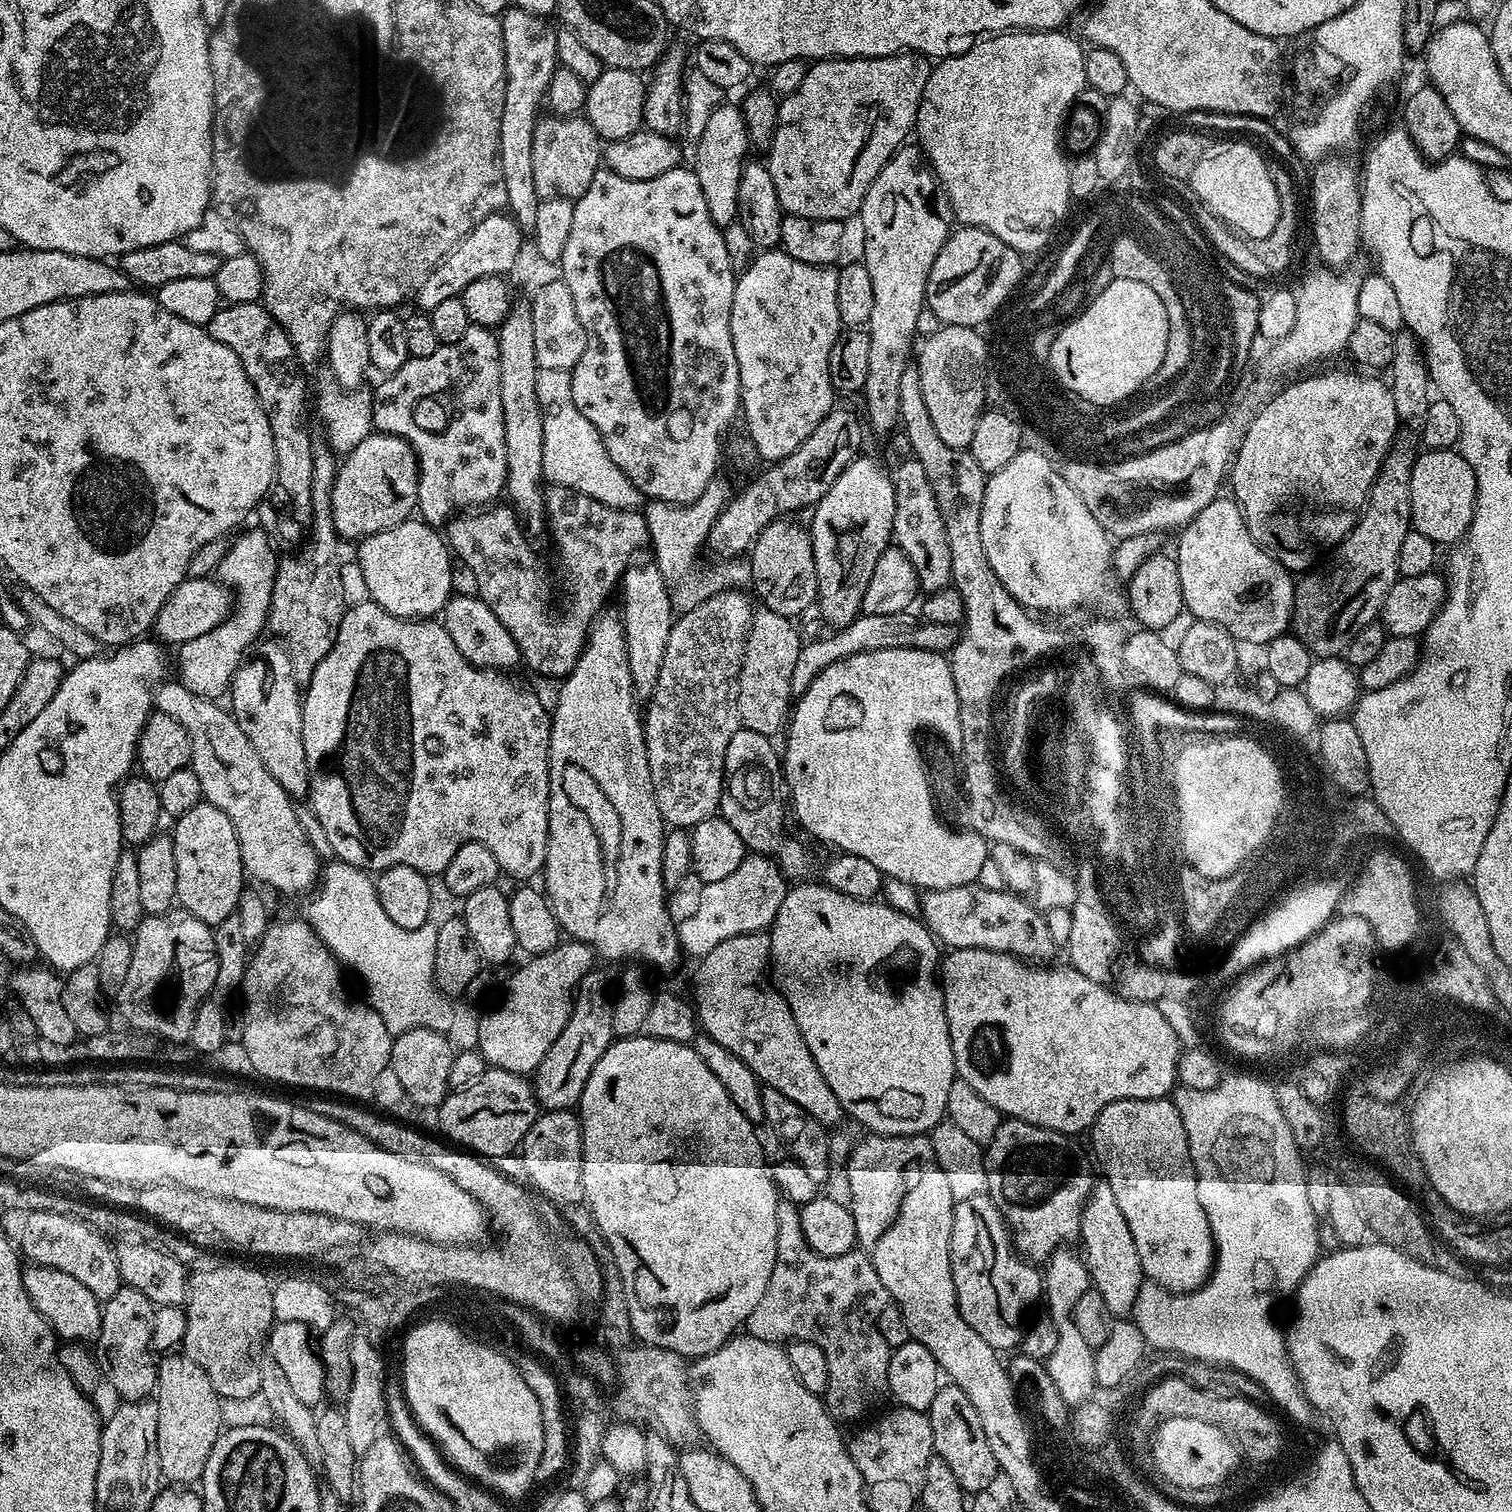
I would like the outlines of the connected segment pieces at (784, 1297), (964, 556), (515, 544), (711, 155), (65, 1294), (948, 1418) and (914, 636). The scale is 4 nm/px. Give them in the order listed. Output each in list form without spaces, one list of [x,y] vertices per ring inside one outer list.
[[[781,1198],[778,1202],[778,1250],[774,1262],[774,1274],[770,1274],[770,1283],[766,1285],[766,1294],[754,1306],[746,1325],[747,1335],[762,1338],[762,1342],[783,1345],[785,1342],[801,1340],[810,1342],[826,1354],[830,1366],[830,1382],[822,1399],[828,1413],[837,1421],[856,1420],[876,1408],[883,1402],[888,1390],[888,1363],[892,1357],[888,1344],[882,1338],[876,1323],[882,1310],[890,1303],[886,1286],[878,1278],[878,1270],[870,1262],[863,1250],[853,1250],[826,1258],[818,1254],[808,1244],[804,1236],[804,1224],[800,1221],[800,1210],[791,1201]]]
[[[909,366],[902,374],[898,393],[898,410],[900,411],[899,427],[902,432],[904,428],[904,436],[908,439],[909,446],[912,447],[911,455],[918,462],[922,462],[922,470],[926,470],[926,478],[930,478],[930,486],[934,490],[934,498],[938,498],[942,526],[946,526],[946,543],[950,545],[951,587],[956,588],[958,594],[962,594],[964,603],[962,631],[956,639],[956,645],[950,650],[952,677],[958,694],[962,732],[988,732],[988,703],[996,681],[1009,669],[1016,668],[1017,664],[1031,660],[1032,656],[1040,655],[1040,652],[1057,647],[1057,644],[1064,640],[1064,636],[1060,635],[1059,627],[1051,628],[1050,625],[1035,620],[1035,618],[1040,618],[1015,600],[1006,590],[1006,586],[1002,586],[998,574],[994,574],[986,558],[986,546],[982,538],[982,502],[986,494],[988,476],[982,470],[982,466],[974,462],[972,453],[967,448],[946,446],[946,442],[938,438],[938,430],[934,430],[934,422],[930,422],[930,414],[926,411],[926,402],[922,402],[922,382],[915,366]]]
[[[569,488],[547,489],[544,510],[550,526],[552,522],[552,540],[568,583],[568,609],[561,616],[555,616],[548,612],[548,580],[540,569],[535,550],[528,545],[529,537],[515,508],[496,507],[449,519],[446,543],[459,563],[474,570],[474,578],[478,578],[476,595],[494,610],[498,622],[510,630],[521,661],[540,676],[563,678],[583,652],[592,621],[605,611],[607,604],[604,603],[611,596],[613,599],[620,577],[633,563],[635,556],[632,555],[649,543],[643,511],[611,508]]]
[[[731,102],[718,105],[714,114],[710,114],[706,130],[702,130],[702,138],[695,141],[694,148],[694,171],[698,186],[702,186],[702,198],[706,198],[706,210],[710,210],[710,218],[714,218],[714,222],[721,226],[737,223],[738,182],[750,149],[743,111],[737,105],[735,108]]]
[[[28,1266],[23,1269],[24,1289],[30,1302],[52,1325],[53,1332],[64,1342],[92,1342],[100,1332],[101,1301],[78,1278],[62,1274],[62,1270],[50,1266]]]
[[[945,1383],[938,1394],[934,1394],[934,1402],[930,1402],[927,1414],[932,1431],[933,1453],[942,1462],[946,1462],[946,1466],[950,1466],[954,1478],[958,1478],[958,1486],[962,1486],[966,1494],[989,1491],[996,1476],[998,1480],[996,1459],[994,1454],[990,1454],[990,1442],[986,1442],[986,1433],[978,1419],[978,1410],[974,1410],[966,1393],[956,1384]]]
[[[915,611],[895,612],[894,614],[861,614],[854,618],[845,628],[837,628],[829,631],[829,636],[821,640],[812,640],[801,643],[798,650],[798,658],[794,661],[794,678],[790,678],[793,697],[799,698],[834,662],[842,658],[850,658],[854,654],[866,654],[870,650],[886,650],[887,648],[906,648],[906,642],[902,640],[924,640],[924,634],[936,634],[936,622],[921,619]]]

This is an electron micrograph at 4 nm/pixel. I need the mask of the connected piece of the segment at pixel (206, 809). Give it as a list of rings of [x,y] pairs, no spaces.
[[[201,802],[194,806],[194,810],[186,810],[186,814],[175,817],[174,824],[176,829],[171,829],[170,835],[174,842],[174,866],[178,866],[176,898],[179,907],[194,914],[194,918],[215,926],[222,922],[222,918],[234,915],[237,906],[240,905],[240,895],[246,887],[246,873],[238,846],[238,834],[234,830],[232,820],[226,814],[222,814],[218,806],[207,802]]]

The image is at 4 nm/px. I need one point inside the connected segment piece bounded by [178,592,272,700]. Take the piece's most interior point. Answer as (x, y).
(207, 665)

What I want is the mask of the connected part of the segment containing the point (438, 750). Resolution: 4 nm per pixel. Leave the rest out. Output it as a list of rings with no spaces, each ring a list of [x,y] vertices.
[[[371,602],[366,604],[351,605],[345,611],[342,622],[338,626],[338,638],[334,642],[334,646],[330,650],[330,654],[326,654],[326,658],[322,658],[322,662],[318,662],[318,666],[314,670],[314,674],[310,678],[310,682],[306,686],[306,691],[302,696],[302,746],[306,746],[306,762],[308,763],[308,794],[307,803],[312,803],[312,812],[316,815],[316,820],[320,823],[320,828],[324,831],[324,836],[328,839],[328,844],[332,847],[332,852],[337,861],[349,864],[355,868],[362,868],[372,874],[384,872],[390,866],[410,866],[414,870],[423,872],[429,878],[439,877],[446,870],[446,866],[450,866],[450,858],[454,858],[454,854],[460,849],[462,844],[481,844],[490,850],[490,854],[494,854],[494,862],[497,869],[501,873],[504,872],[514,879],[520,880],[516,882],[528,882],[532,875],[539,873],[544,867],[544,859],[546,858],[546,846],[548,845],[548,799],[550,798],[550,778],[548,777],[548,747],[550,746],[550,730],[552,729],[552,718],[549,709],[544,709],[544,704],[540,701],[540,696],[536,692],[531,692],[528,688],[523,688],[516,680],[511,680],[511,675],[505,674],[503,671],[495,668],[476,668],[462,658],[462,654],[458,654],[458,646],[454,646],[454,638],[450,638],[450,634],[446,634],[443,623],[437,622],[432,618],[421,618],[418,620],[401,620],[400,617],[390,614],[386,610],[382,610],[382,606]]]

